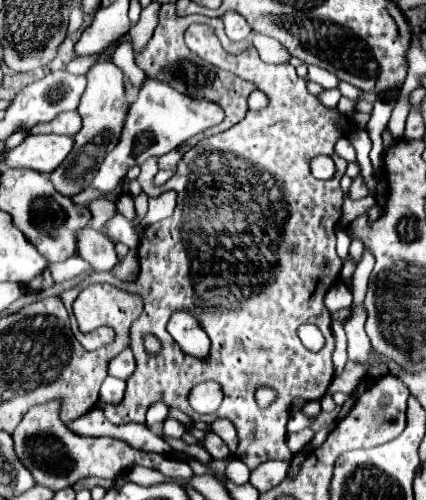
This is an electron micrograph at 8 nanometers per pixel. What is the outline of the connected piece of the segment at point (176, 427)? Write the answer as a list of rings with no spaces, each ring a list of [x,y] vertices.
[[[168,417],[168,419],[162,423],[162,431],[164,431],[164,435],[168,435],[168,437],[180,439],[180,437],[186,433],[186,427],[184,427],[180,421]]]

